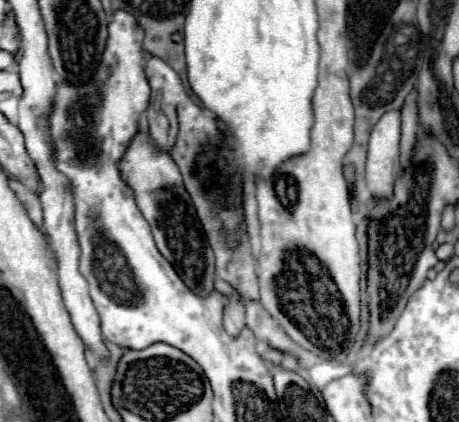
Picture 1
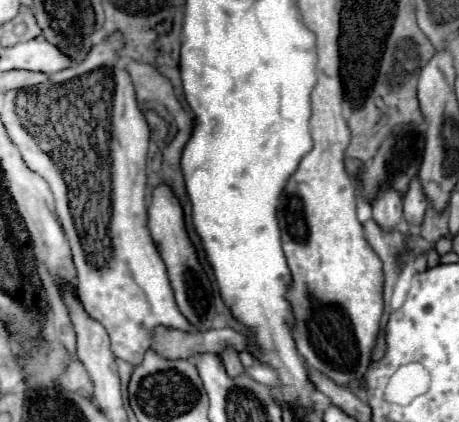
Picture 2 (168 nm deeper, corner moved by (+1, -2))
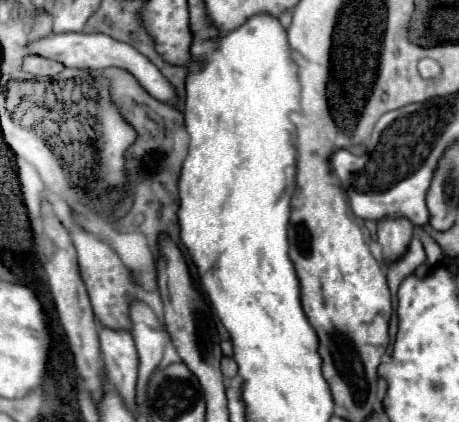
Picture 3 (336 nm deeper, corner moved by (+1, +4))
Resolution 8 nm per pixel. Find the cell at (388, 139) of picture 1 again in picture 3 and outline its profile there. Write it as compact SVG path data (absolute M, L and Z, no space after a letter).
M384 217L378 221L378 243L382 245L386 263L398 259L406 251L412 229L414 225L406 217Z

